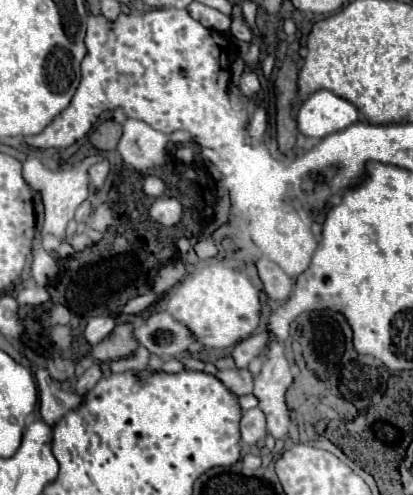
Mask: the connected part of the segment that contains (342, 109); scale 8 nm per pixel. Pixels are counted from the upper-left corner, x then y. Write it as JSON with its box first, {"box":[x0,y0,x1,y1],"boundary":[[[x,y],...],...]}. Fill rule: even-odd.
{"box":[298,89,358,139],"boundary":[[[326,89],[312,93],[298,111],[298,131],[312,139],[322,139],[330,133],[342,131],[356,121],[358,109]]]}

